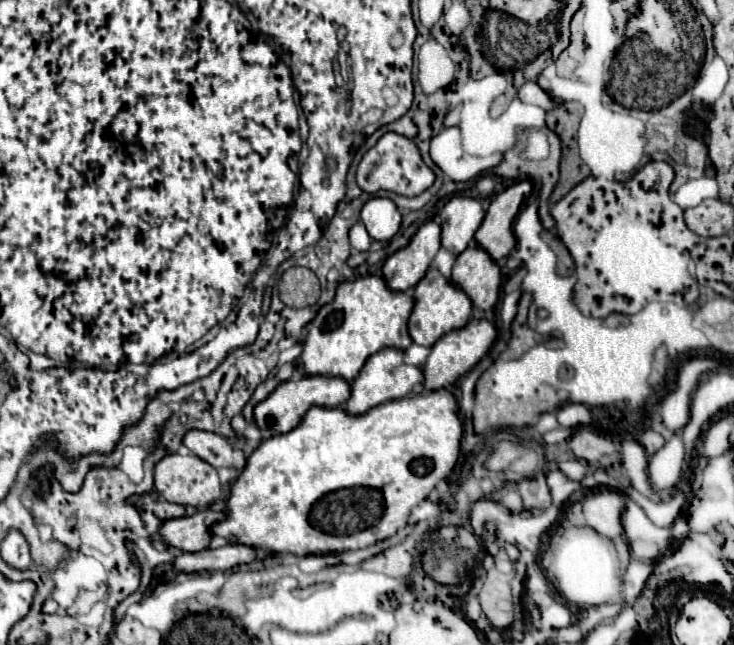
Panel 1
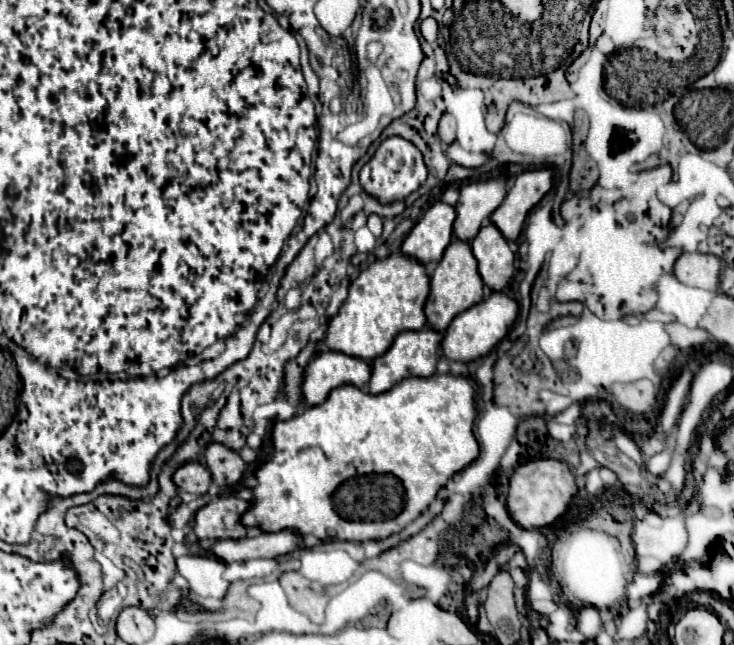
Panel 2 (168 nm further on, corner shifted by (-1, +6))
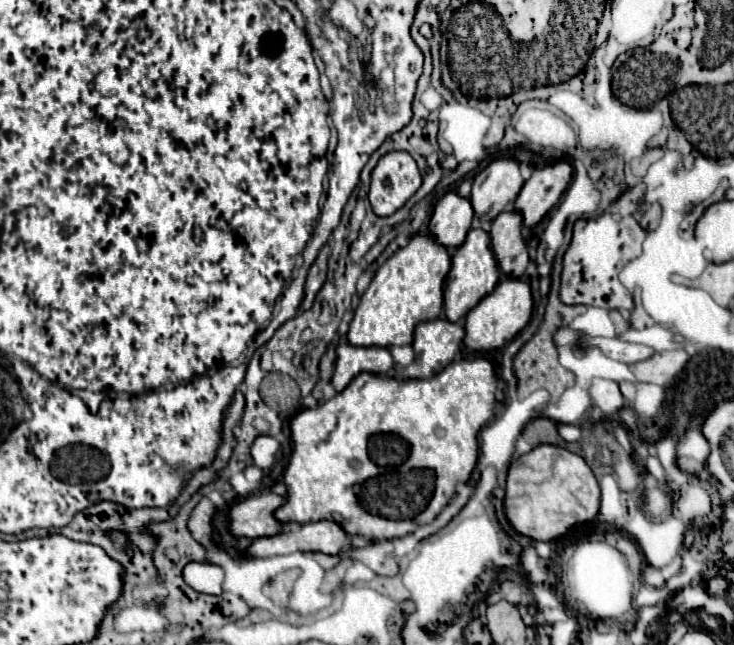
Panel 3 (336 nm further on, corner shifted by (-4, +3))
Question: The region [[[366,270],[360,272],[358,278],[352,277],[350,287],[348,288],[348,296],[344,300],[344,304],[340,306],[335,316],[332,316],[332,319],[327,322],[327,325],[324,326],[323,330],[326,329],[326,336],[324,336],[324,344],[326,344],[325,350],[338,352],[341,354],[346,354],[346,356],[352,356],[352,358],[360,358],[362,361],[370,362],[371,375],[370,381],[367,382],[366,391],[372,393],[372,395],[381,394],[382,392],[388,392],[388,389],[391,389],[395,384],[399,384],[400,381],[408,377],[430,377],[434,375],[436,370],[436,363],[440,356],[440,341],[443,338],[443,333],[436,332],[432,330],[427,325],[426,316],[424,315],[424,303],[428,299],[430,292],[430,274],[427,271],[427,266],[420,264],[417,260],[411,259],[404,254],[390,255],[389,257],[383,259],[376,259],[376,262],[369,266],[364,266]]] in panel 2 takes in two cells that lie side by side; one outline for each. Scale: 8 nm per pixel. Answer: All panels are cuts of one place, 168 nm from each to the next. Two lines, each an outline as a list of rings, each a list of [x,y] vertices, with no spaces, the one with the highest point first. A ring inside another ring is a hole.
[[[398,254],[398,256],[390,255],[389,257],[380,260],[376,259],[376,262],[369,266],[364,266],[364,268],[366,270],[360,272],[358,278],[351,278],[352,284],[350,284],[350,287],[348,288],[348,296],[346,300],[344,300],[344,304],[340,306],[340,310],[338,310],[337,314],[332,316],[332,319],[330,319],[329,322],[327,322],[327,325],[324,326],[323,330],[326,329],[326,336],[324,336],[324,344],[326,344],[326,347],[324,348],[327,351],[346,354],[346,356],[352,356],[352,358],[360,358],[362,361],[370,362],[374,360],[374,358],[382,356],[382,354],[388,350],[388,347],[392,345],[392,341],[394,341],[394,338],[399,334],[399,332],[421,331],[424,327],[428,326],[426,316],[424,315],[424,303],[426,303],[430,292],[430,274],[428,271],[427,274],[424,272],[424,270],[427,270],[427,266],[420,264],[420,262],[411,259],[408,256],[404,256],[404,254]]]
[[[429,326],[424,327],[421,331],[404,331],[399,332],[392,341],[388,350],[370,361],[371,375],[370,381],[367,382],[366,391],[372,395],[388,392],[395,384],[408,377],[430,377],[434,375],[436,363],[440,356],[440,341],[443,333],[432,330]]]

